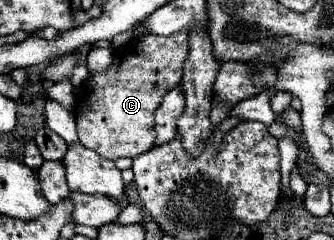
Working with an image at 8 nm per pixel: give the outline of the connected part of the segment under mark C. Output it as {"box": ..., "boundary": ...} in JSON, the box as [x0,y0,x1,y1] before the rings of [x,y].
{"box":[77,33,189,159],"boundary":[[[175,33],[169,37],[147,35],[143,39],[131,39],[115,53],[115,65],[107,73],[89,73],[91,97],[83,99],[83,107],[77,107],[77,135],[81,145],[97,151],[105,159],[137,157],[153,147],[155,131],[149,129],[155,109],[161,105],[167,91],[181,83],[183,65],[189,57],[187,33]]]}

